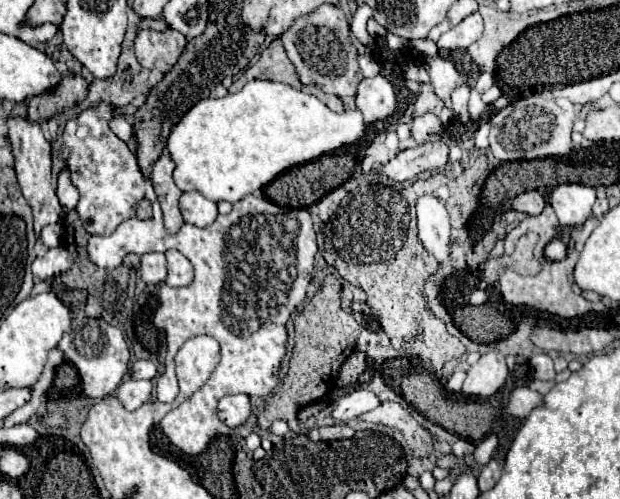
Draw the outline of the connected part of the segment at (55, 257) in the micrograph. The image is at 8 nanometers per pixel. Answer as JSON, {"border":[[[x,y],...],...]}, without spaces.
{"border":[[[64,247],[48,249],[44,255],[36,257],[32,263],[32,273],[34,273],[34,283],[46,281],[50,277],[62,275],[72,267],[72,253]]]}

